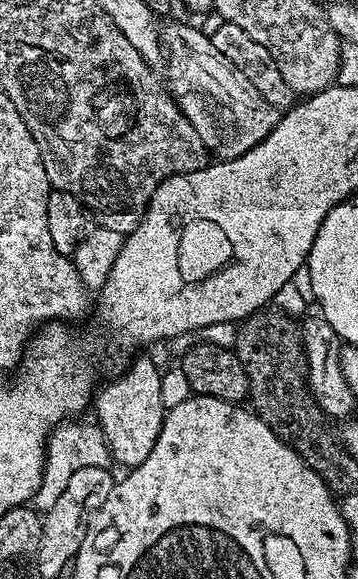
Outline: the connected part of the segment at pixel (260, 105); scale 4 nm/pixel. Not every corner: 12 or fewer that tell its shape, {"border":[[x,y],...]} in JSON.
{"border":[[185,23],[160,32],[167,90],[210,156],[234,159],[278,108]]}

